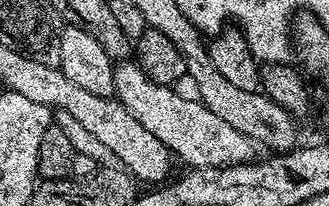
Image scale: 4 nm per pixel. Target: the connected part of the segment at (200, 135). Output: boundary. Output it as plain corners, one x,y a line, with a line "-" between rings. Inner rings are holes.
121,61
113,69
113,95
125,106
154,137
159,137
163,145
174,156
194,167
235,167
240,163
252,163
258,158
258,144
251,137
239,133
215,117
211,109
201,104
200,99
187,101
187,97
179,97
172,86
164,83
152,83
143,73
143,69
135,61

